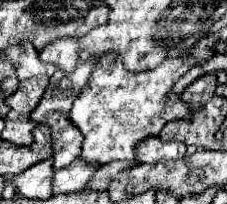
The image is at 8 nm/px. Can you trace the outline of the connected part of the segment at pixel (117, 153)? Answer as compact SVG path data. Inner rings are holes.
M102 55L68 113L68 119L84 135L80 159L86 165L104 165L114 159L134 161L134 149L148 137L156 137L168 121L188 121L190 111L186 103L178 95L168 95L168 91L176 77L180 77L180 69L187 71L193 66L194 61L189 60L187 55L176 55L165 59L152 71L130 73L124 69L120 55ZM154 70L162 77L156 77Z

